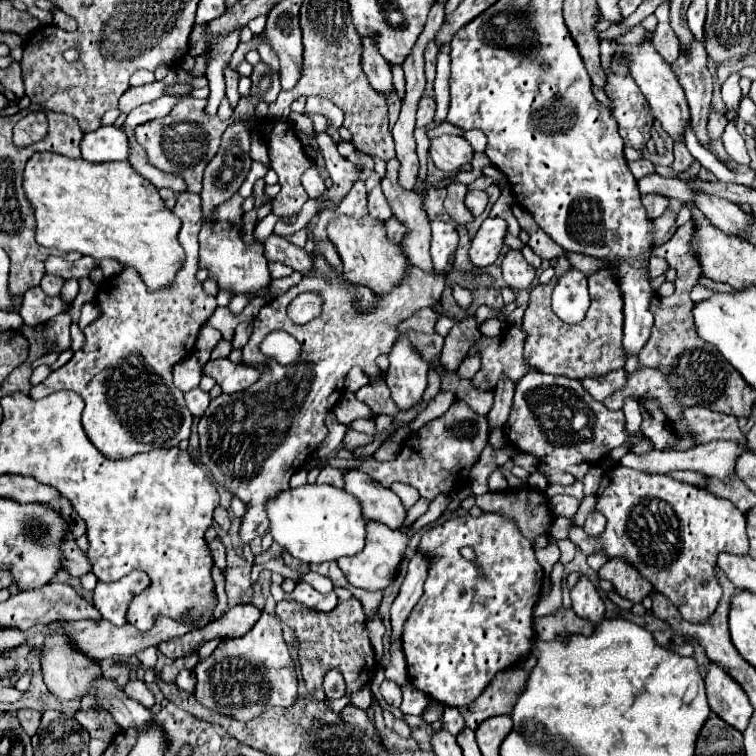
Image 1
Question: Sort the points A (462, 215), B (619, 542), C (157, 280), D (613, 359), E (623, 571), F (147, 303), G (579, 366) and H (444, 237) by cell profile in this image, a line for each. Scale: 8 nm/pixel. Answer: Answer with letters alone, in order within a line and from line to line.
A
B
C
D G
E
F
H

